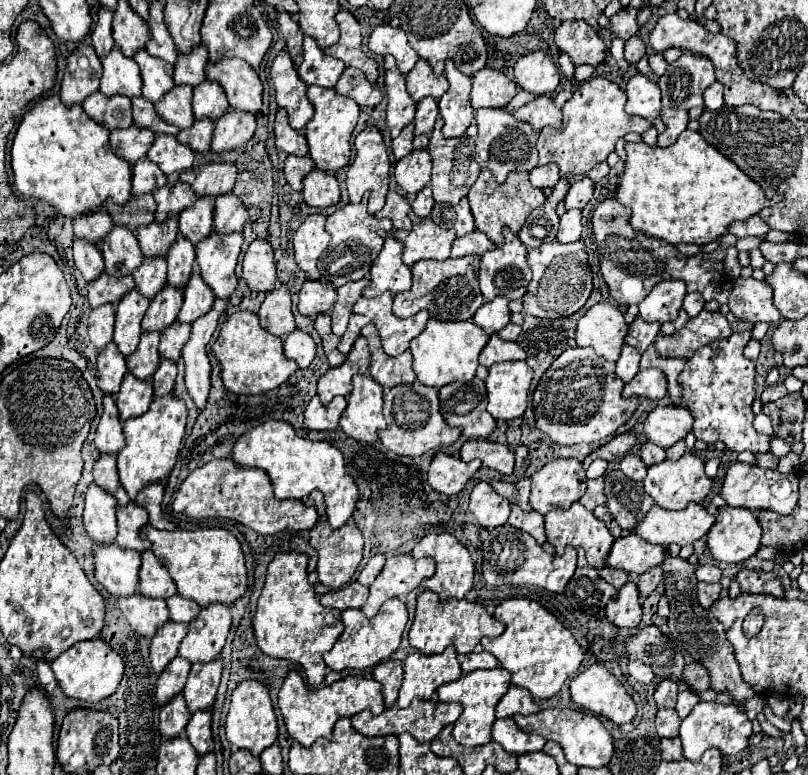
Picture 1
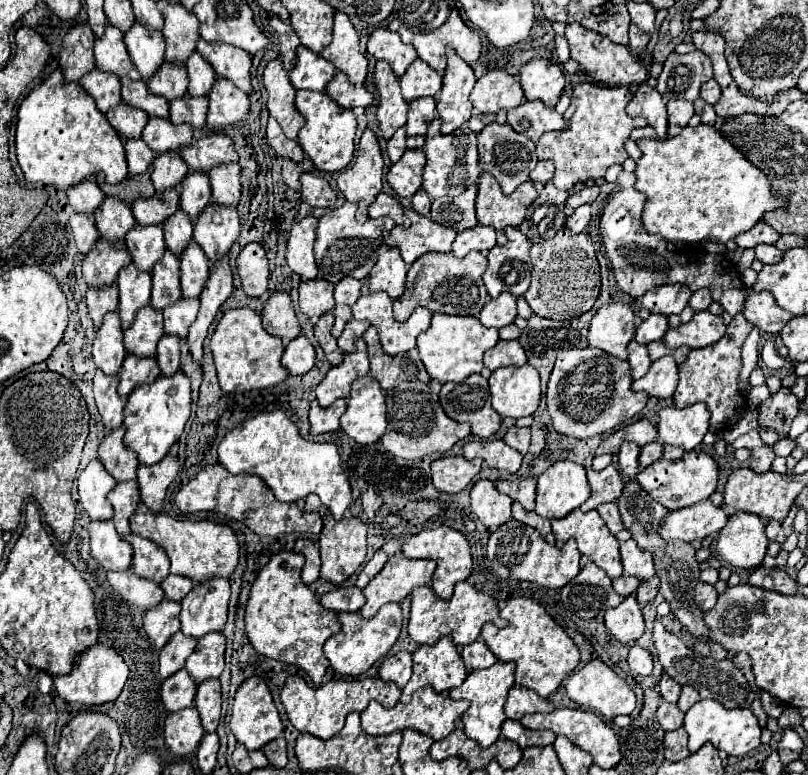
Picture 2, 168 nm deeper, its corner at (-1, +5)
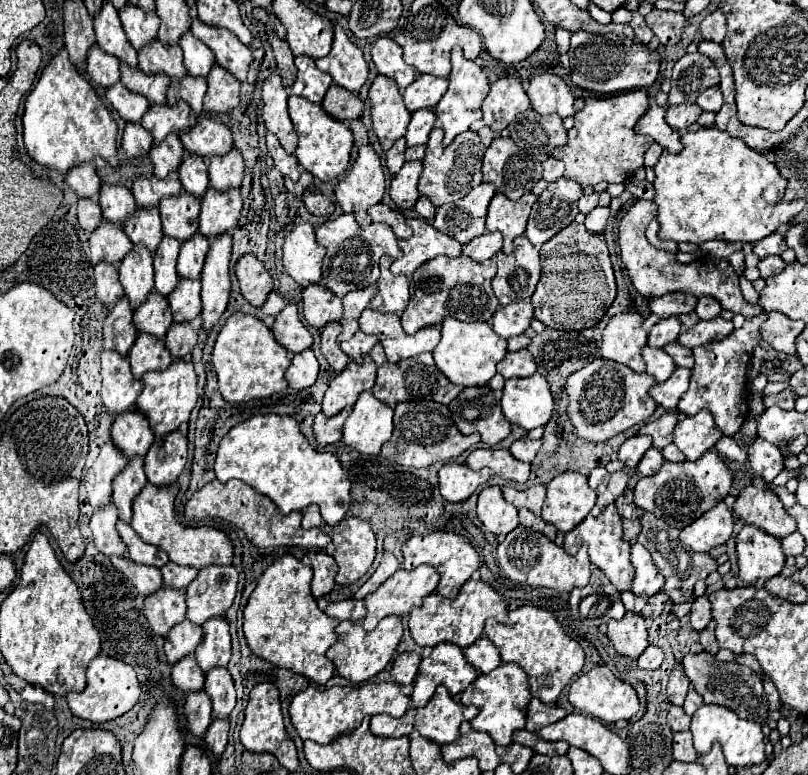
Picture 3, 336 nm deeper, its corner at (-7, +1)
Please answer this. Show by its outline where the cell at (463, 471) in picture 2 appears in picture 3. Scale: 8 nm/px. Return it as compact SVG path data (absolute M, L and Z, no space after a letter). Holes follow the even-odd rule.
M445 463L439 469L441 495L449 503L465 501L477 491L477 487L481 487L489 479L489 475L491 475L489 469L473 471L471 467L461 465L461 463Z

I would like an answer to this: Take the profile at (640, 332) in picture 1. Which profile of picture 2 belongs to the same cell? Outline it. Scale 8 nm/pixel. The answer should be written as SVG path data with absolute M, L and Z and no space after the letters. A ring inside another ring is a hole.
M651 315L649 319L645 319L639 327L637 327L637 335L635 341L637 343L651 343L651 341L659 341L663 339L665 331L667 331L667 317L665 315Z

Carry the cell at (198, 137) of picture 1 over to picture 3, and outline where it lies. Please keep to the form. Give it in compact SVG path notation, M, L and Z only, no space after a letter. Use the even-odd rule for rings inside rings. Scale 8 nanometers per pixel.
M187 75L187 79L181 79L179 83L175 83L171 79L169 91L167 91L167 101L169 101L169 105L175 105L177 101L185 101L195 115L201 115L205 91L207 91L207 83L203 79L195 79L189 75Z

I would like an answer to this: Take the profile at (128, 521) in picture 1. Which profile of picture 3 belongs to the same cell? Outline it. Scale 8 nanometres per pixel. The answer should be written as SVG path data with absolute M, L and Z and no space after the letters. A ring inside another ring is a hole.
M135 459L135 463L127 463L127 467L121 471L119 477L115 477L113 483L113 503L119 511L119 519L123 523L131 523L131 505L133 499L139 495L139 491L147 485L147 479L143 475L143 459Z

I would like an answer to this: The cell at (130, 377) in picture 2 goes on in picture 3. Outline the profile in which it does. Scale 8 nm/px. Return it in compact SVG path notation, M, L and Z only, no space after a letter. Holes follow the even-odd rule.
M139 335L135 345L129 351L131 373L135 379L141 379L147 371L165 371L173 359L167 355L161 339L151 339L151 335Z

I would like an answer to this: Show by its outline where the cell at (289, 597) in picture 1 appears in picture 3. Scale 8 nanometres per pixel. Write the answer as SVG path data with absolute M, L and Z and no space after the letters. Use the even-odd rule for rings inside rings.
M283 555L273 565L269 565L259 577L257 587L243 611L243 633L249 649L257 657L277 667L305 675L317 685L325 685L335 671L325 653L337 641L335 627L339 625L339 621L331 619L317 607L309 591L311 577L311 567L301 563L293 555Z

